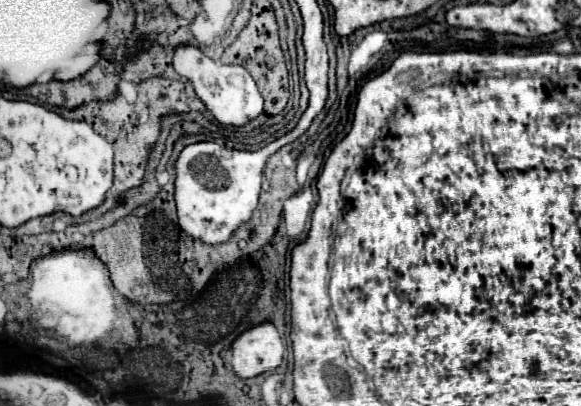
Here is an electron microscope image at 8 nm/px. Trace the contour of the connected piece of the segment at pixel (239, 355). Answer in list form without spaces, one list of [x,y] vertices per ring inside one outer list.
[[[258,323],[242,331],[232,341],[232,367],[238,377],[256,377],[282,363],[284,343],[278,329],[270,323]]]

